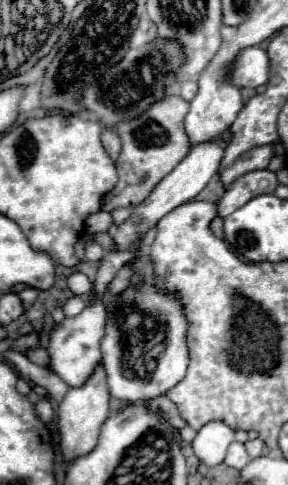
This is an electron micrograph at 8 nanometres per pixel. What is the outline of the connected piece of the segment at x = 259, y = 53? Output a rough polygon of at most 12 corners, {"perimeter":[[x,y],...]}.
{"perimeter":[[261,47],[239,53],[231,81],[239,87],[267,85],[271,59]]}

